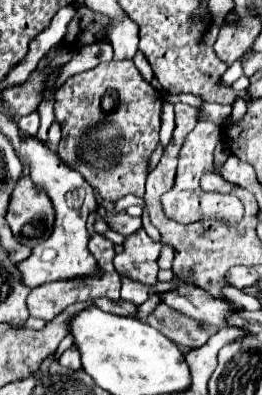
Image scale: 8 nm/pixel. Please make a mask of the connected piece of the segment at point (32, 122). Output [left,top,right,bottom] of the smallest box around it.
[19,111,39,137]

